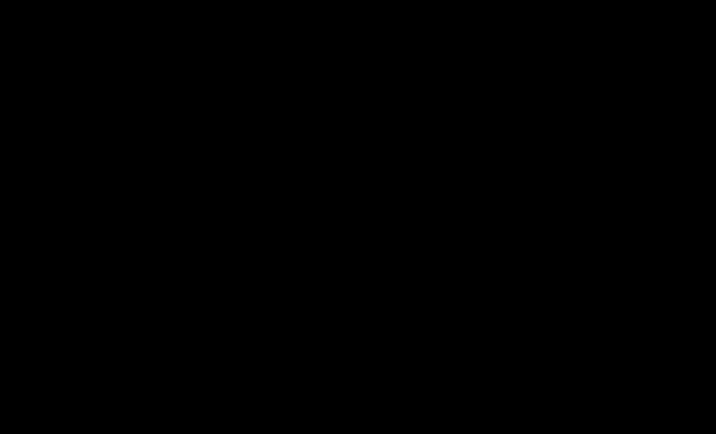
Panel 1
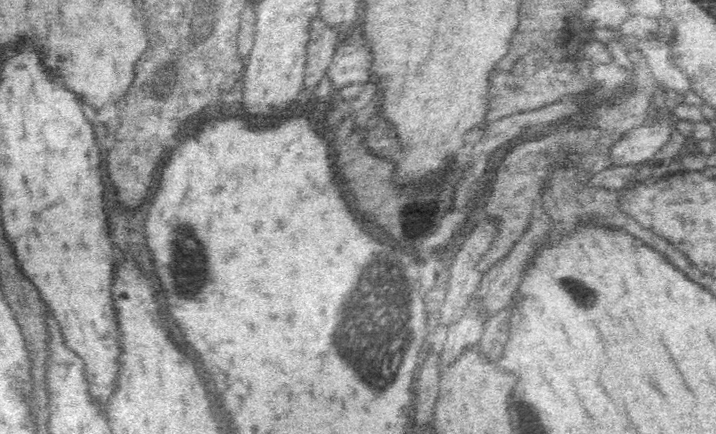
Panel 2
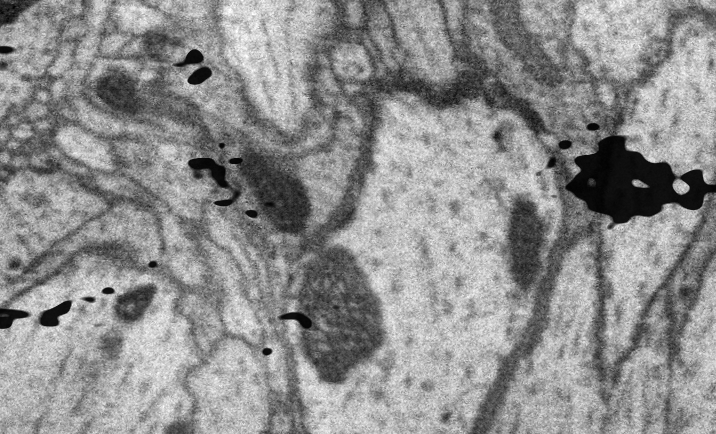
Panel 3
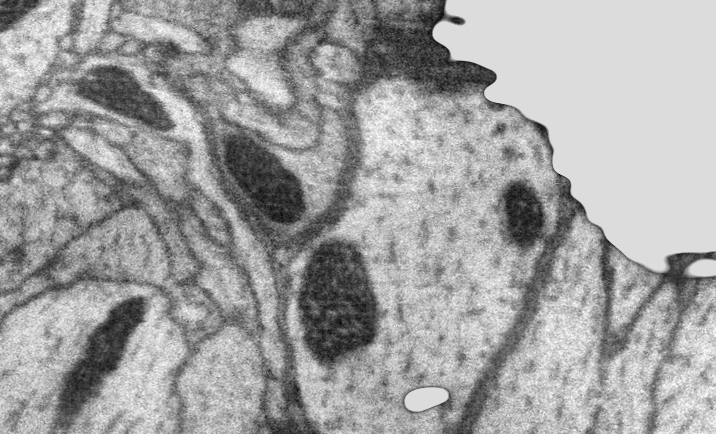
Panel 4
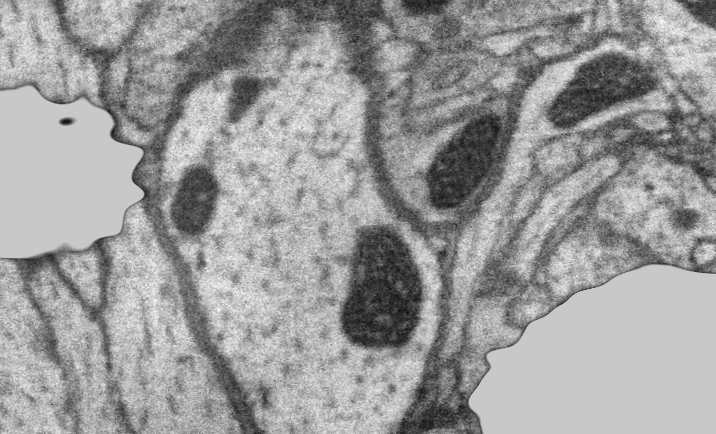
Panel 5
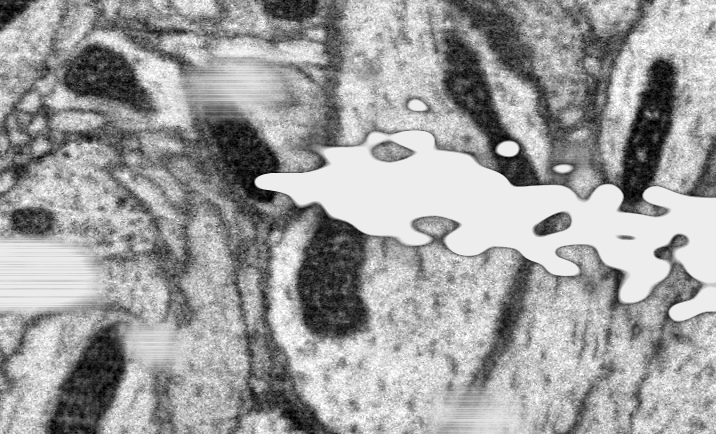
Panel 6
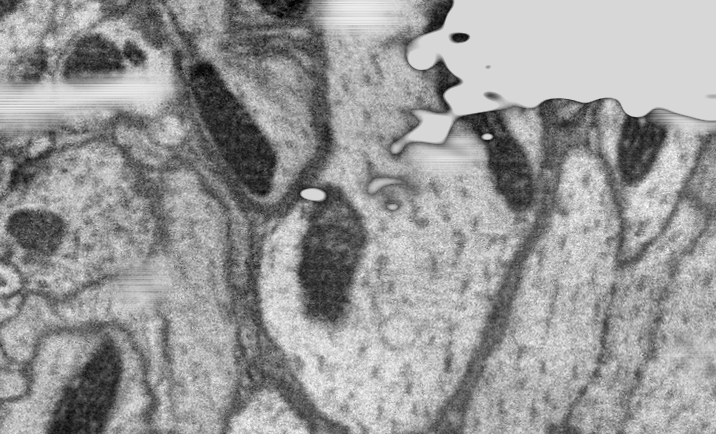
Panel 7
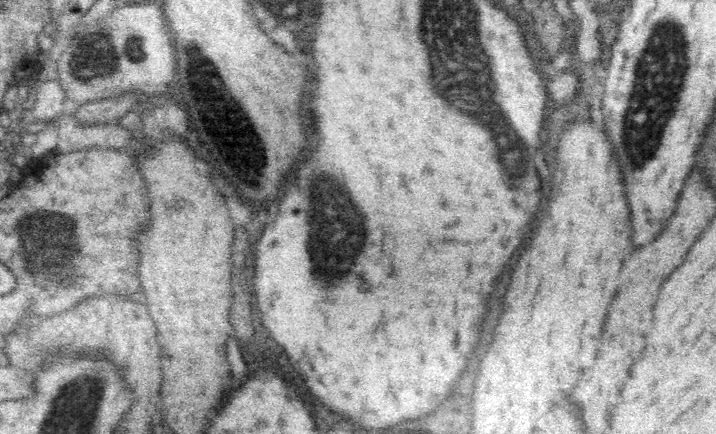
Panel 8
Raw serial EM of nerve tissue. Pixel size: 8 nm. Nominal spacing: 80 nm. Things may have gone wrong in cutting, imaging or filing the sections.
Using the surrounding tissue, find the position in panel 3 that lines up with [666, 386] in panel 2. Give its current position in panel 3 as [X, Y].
[49, 389]

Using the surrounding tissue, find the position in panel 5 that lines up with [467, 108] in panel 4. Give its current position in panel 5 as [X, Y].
[247, 104]

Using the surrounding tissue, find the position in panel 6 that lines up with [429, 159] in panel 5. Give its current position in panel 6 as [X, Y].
[286, 159]

